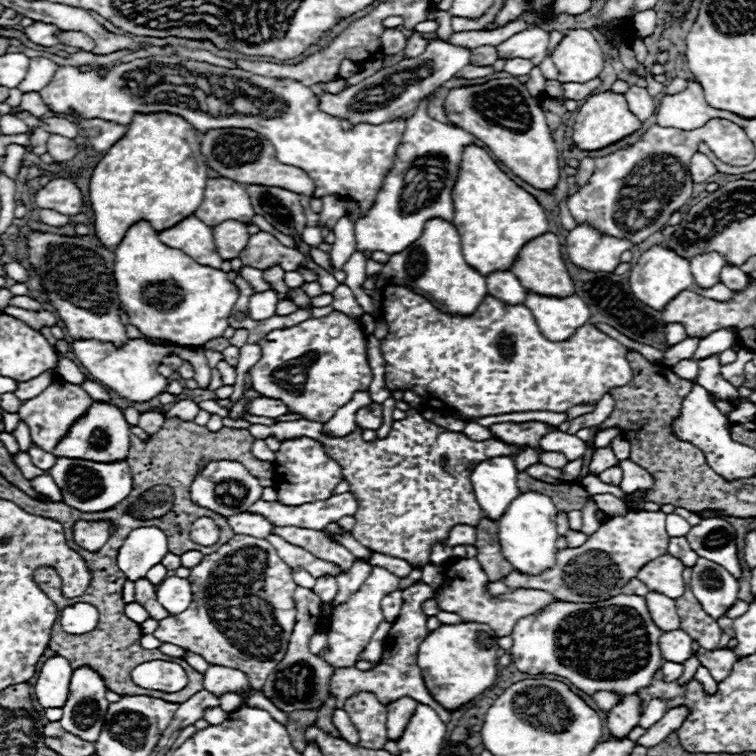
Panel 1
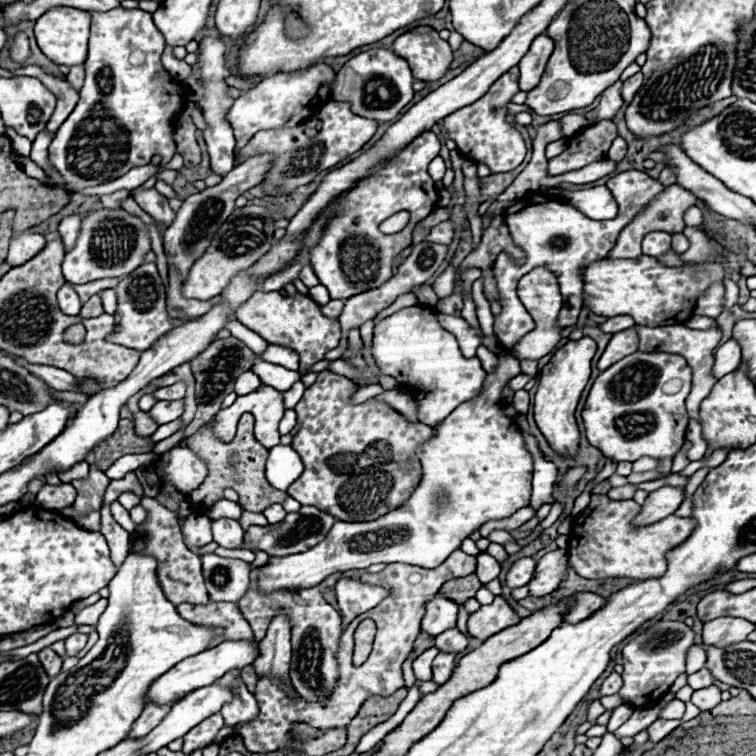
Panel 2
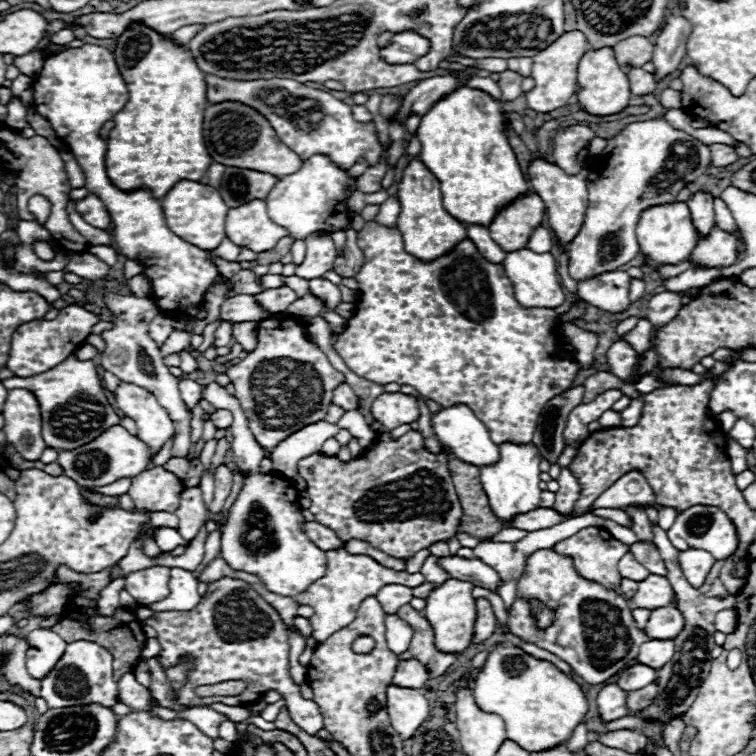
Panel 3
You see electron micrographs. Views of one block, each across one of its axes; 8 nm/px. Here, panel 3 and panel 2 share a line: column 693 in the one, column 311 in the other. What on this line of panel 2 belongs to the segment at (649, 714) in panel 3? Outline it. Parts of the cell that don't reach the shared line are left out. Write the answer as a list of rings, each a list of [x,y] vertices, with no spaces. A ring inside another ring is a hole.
[[[252,584],[252,590],[248,596],[244,596],[238,602],[244,618],[250,622],[254,636],[260,640],[266,636],[266,628],[280,610],[284,610],[292,620],[292,666],[290,666],[290,680],[294,690],[306,698],[306,702],[318,702],[326,700],[336,682],[338,682],[338,660],[336,652],[340,648],[340,636],[342,636],[342,620],[340,614],[324,600],[318,586],[314,588],[298,588],[298,590],[280,590],[272,594],[258,592],[256,584]]]

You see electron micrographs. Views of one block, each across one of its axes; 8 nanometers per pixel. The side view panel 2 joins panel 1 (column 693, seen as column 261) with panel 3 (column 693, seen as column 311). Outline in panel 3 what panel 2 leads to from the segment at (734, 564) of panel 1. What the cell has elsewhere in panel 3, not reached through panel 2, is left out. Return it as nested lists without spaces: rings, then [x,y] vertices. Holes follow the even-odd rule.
[[[692,506],[684,510],[674,526],[668,530],[668,538],[678,550],[688,550],[688,548],[700,548],[710,552],[716,560],[726,560],[734,550],[736,550],[736,530],[730,518],[718,508],[718,506]]]

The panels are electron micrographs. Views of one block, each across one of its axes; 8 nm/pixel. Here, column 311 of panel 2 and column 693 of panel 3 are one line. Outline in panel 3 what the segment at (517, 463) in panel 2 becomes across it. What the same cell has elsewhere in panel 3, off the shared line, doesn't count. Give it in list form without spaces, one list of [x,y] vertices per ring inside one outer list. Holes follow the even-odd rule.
[[[690,548],[688,552],[680,552],[680,568],[694,588],[700,588],[704,584],[714,562],[716,560],[704,550]]]

